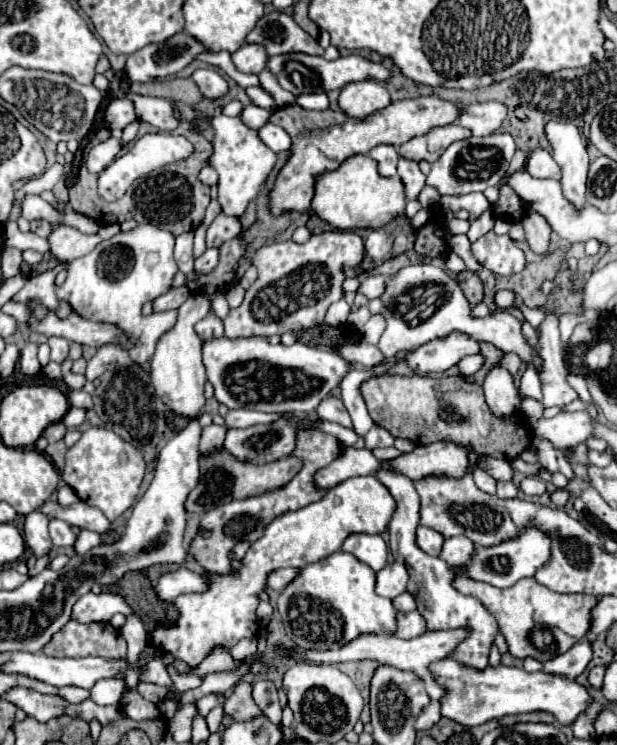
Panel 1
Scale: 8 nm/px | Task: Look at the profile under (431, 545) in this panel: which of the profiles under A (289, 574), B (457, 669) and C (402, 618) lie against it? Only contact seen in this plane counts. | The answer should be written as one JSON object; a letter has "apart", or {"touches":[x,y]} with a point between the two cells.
{"A":"apart","B":"apart","C":"apart"}

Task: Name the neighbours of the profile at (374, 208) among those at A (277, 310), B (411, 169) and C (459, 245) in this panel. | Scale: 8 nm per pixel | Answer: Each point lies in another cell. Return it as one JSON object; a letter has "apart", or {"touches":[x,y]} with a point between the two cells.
{"A":{"touches":[346,230]},"B":{"touches":[403,187]},"C":"apart"}

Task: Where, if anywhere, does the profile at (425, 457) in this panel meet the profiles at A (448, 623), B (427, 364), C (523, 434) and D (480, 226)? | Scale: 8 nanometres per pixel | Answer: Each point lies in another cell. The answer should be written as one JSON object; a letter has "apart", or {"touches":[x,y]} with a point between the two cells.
{"A":{"touches":[399,471]},"B":"apart","C":{"touches":[446,441]},"D":"apart"}

